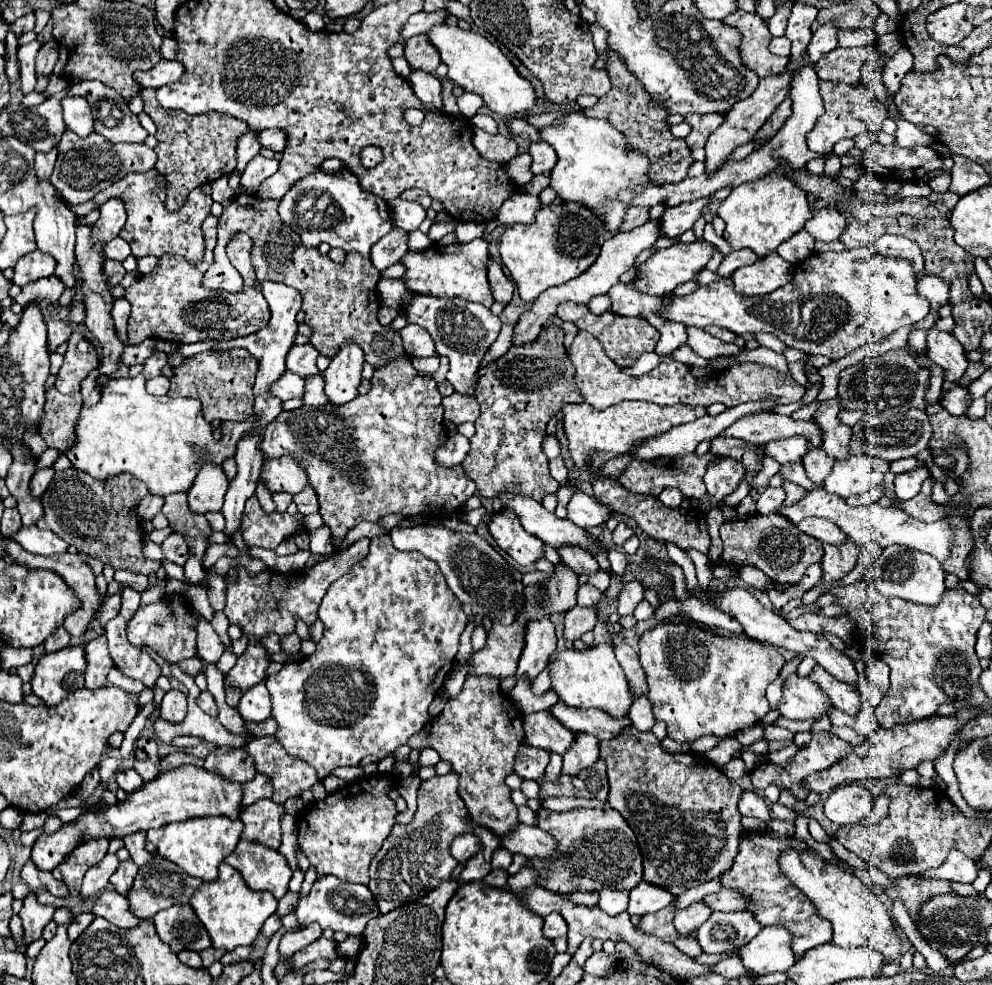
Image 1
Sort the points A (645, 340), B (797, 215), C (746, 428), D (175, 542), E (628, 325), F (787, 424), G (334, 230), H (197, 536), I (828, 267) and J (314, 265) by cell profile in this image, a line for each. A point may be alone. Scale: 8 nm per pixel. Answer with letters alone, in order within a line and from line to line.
A E
B
C F
D
G
H
I
J

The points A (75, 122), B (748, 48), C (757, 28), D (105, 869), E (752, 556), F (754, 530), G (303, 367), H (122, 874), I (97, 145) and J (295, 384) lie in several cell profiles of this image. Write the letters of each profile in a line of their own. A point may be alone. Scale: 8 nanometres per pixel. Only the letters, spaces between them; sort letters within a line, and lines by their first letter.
A
B C
D
E F
G
H
I
J

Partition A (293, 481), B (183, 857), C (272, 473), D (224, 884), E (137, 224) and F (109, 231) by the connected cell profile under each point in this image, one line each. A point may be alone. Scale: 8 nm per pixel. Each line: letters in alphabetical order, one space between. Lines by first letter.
A C
B
D
E
F

